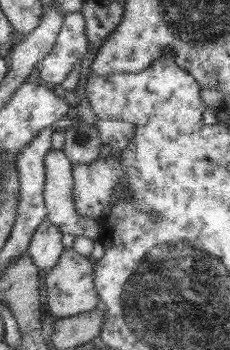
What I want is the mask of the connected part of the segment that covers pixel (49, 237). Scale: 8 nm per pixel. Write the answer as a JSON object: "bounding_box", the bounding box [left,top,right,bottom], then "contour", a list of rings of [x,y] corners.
{"bounding_box":[29,220,67,273],"contour":[[[50,220],[44,222],[34,234],[29,254],[46,273],[57,268],[63,258],[67,249],[64,247],[64,234],[63,229]]]}

